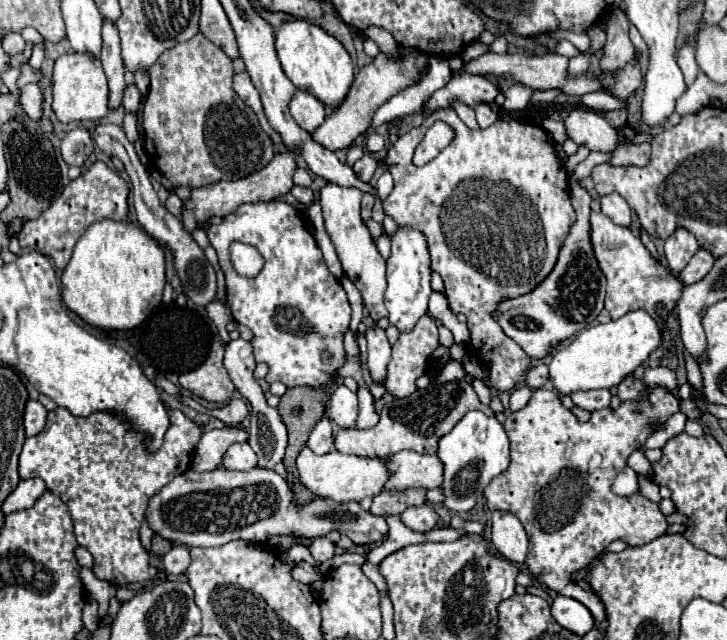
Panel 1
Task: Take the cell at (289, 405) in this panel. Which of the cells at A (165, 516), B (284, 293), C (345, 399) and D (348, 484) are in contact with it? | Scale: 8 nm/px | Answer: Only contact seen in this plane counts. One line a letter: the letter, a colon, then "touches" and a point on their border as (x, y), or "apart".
A: touches (294, 493)
B: touches (311, 385)
C: touches (330, 396)
D: touches (298, 474)

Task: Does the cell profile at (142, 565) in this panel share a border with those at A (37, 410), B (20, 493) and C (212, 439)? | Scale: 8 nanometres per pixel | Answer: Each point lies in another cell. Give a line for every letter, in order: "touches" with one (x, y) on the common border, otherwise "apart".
A: touches (42, 430)
B: touches (38, 477)
C: touches (194, 450)

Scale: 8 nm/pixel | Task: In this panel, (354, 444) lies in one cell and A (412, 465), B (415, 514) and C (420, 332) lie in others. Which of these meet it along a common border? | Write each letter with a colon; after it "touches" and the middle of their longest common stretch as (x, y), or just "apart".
A: touches (414, 451)
B: apart
C: touches (406, 397)

